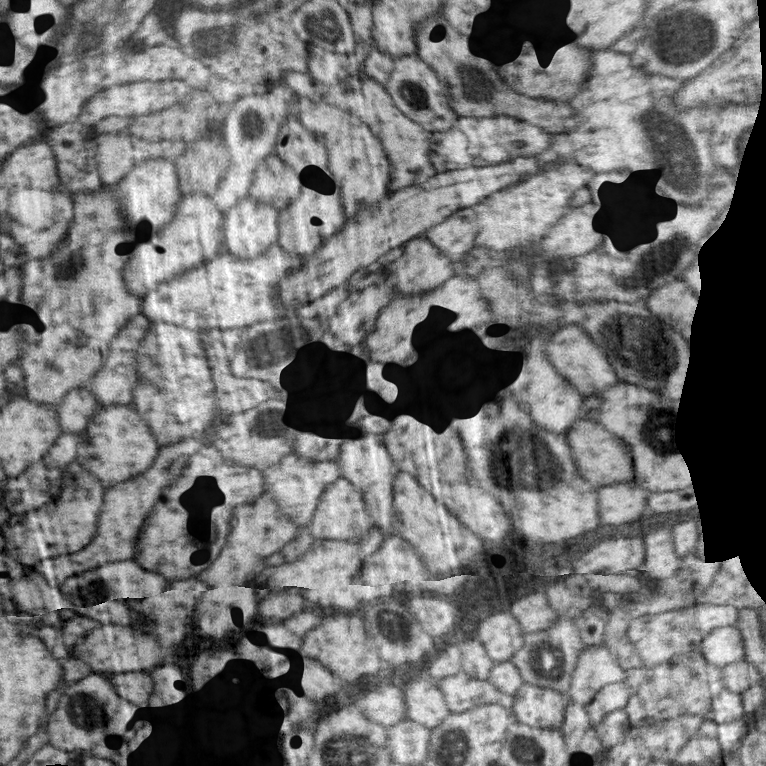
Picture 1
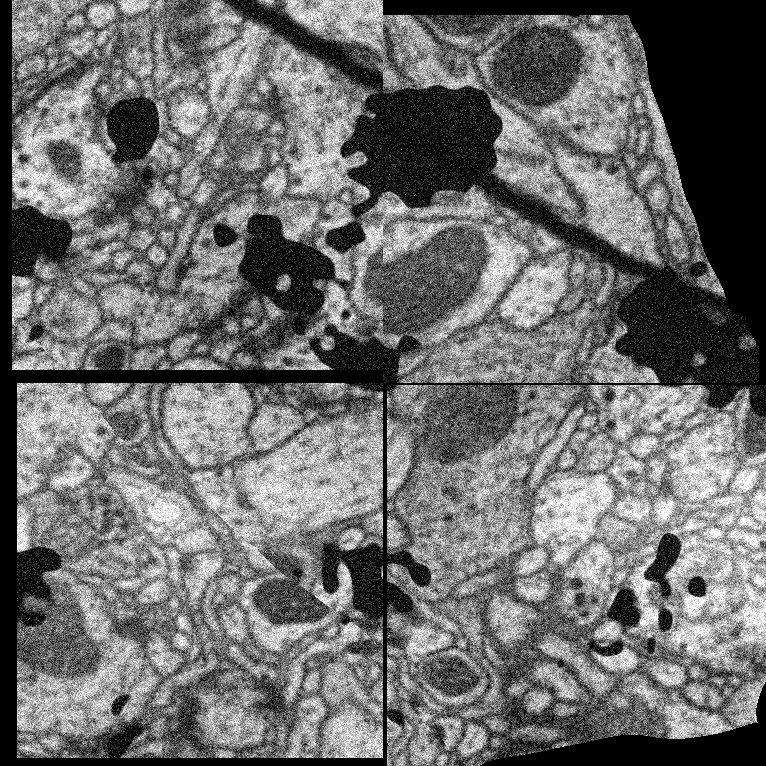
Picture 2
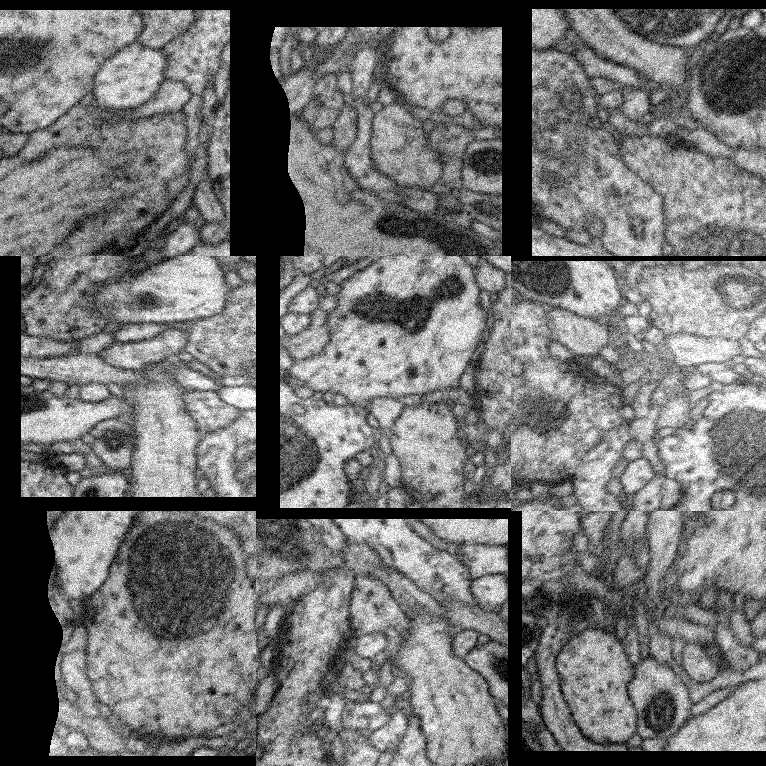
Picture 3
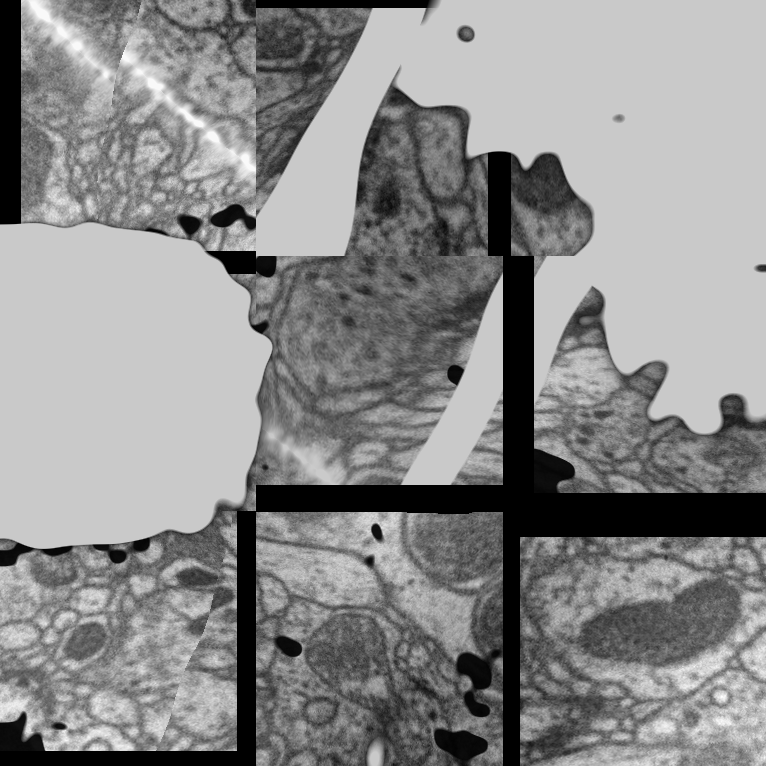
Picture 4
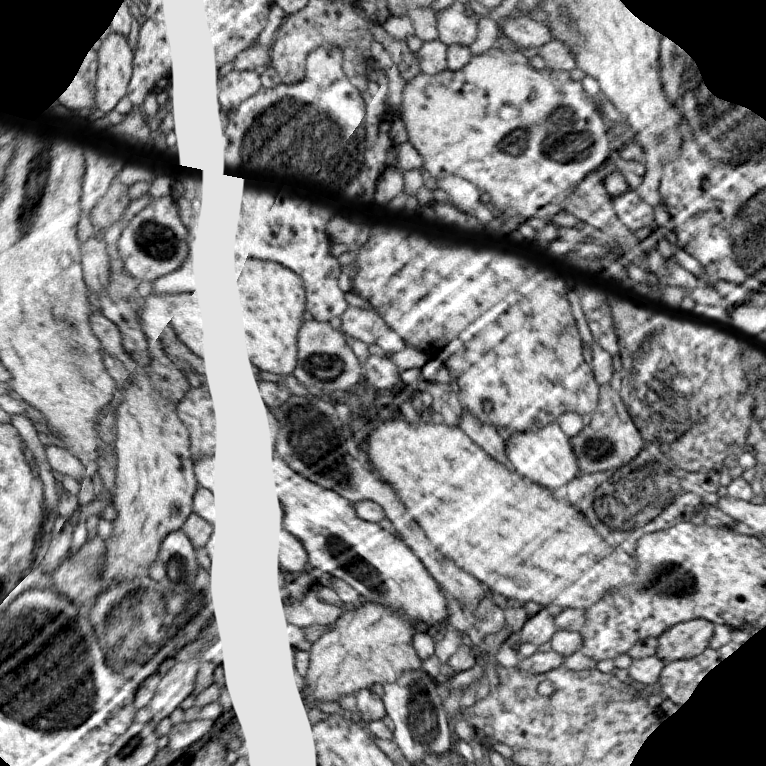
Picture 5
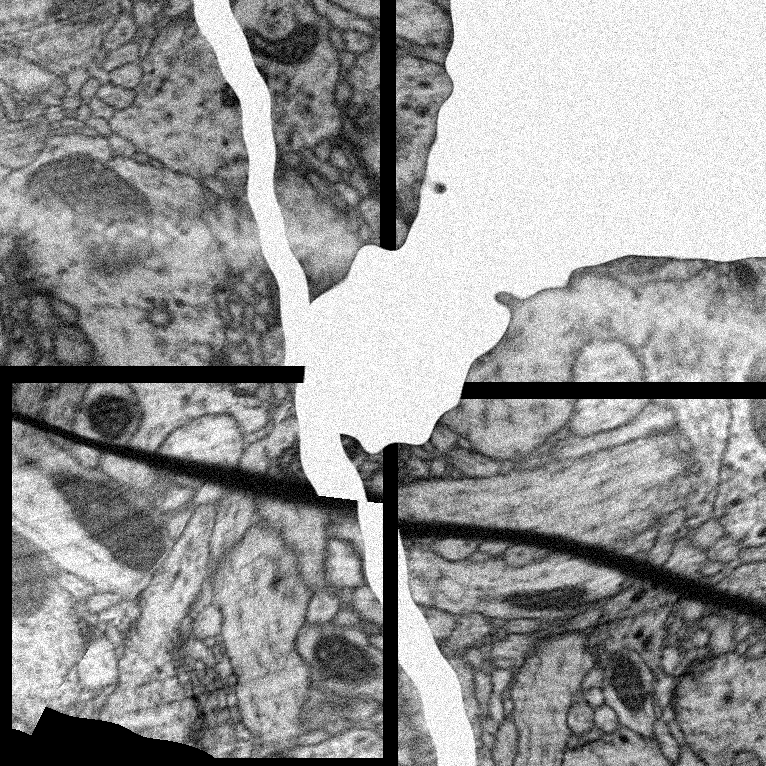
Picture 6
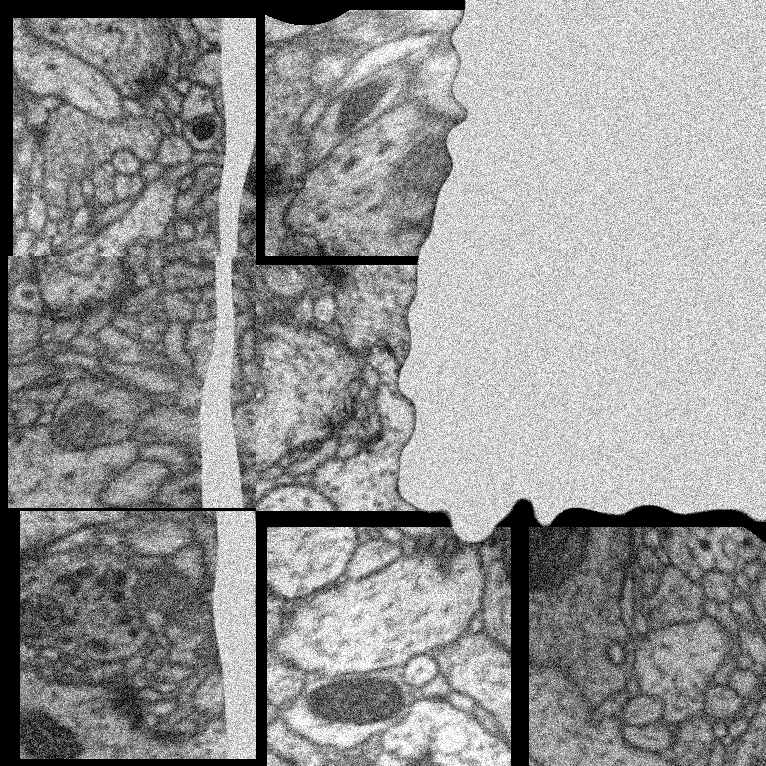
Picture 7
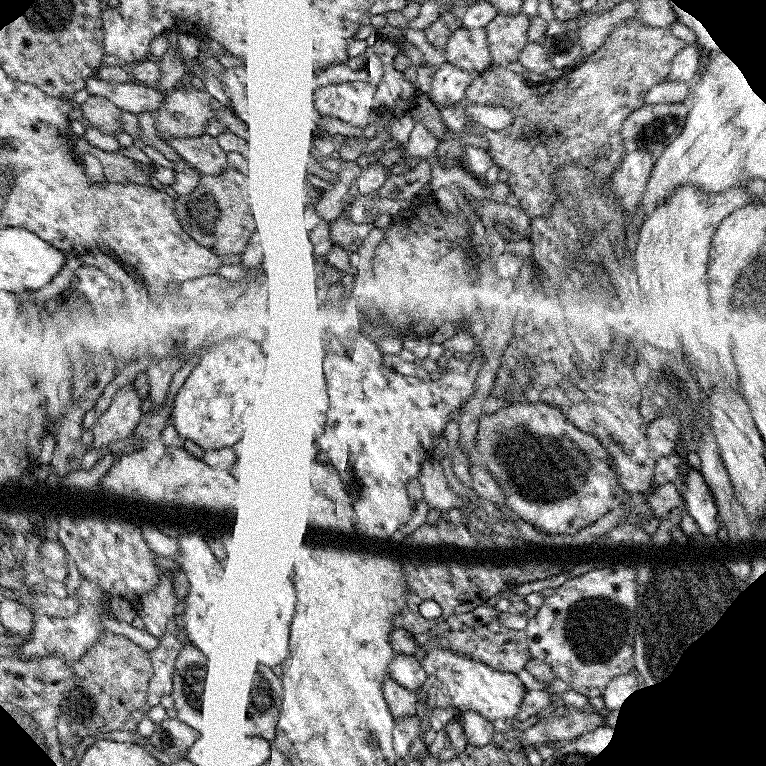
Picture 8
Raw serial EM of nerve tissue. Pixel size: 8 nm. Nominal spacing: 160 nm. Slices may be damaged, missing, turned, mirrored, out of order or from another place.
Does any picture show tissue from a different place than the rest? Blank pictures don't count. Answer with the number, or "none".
1

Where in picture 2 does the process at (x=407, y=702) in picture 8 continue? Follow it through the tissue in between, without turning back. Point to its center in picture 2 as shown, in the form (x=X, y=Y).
(x=537, y=588)

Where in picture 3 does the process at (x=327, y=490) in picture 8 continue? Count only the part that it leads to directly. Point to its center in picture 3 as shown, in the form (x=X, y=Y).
(x=661, y=701)

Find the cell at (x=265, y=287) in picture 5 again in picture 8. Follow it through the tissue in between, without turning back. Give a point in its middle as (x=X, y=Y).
(x=224, y=398)

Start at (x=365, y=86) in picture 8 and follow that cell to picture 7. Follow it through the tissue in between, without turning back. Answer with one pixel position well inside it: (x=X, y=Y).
(x=84, y=256)

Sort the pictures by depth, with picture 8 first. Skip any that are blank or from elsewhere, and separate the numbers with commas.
8, 7, 2, 4, 3, 6, 5

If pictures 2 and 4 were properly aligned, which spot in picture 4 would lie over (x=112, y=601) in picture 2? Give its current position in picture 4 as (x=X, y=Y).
(x=68, y=156)

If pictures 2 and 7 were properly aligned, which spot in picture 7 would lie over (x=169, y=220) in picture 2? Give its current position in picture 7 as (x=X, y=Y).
(x=241, y=341)

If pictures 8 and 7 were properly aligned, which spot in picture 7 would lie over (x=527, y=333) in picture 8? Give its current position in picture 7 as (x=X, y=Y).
(x=394, y=339)

